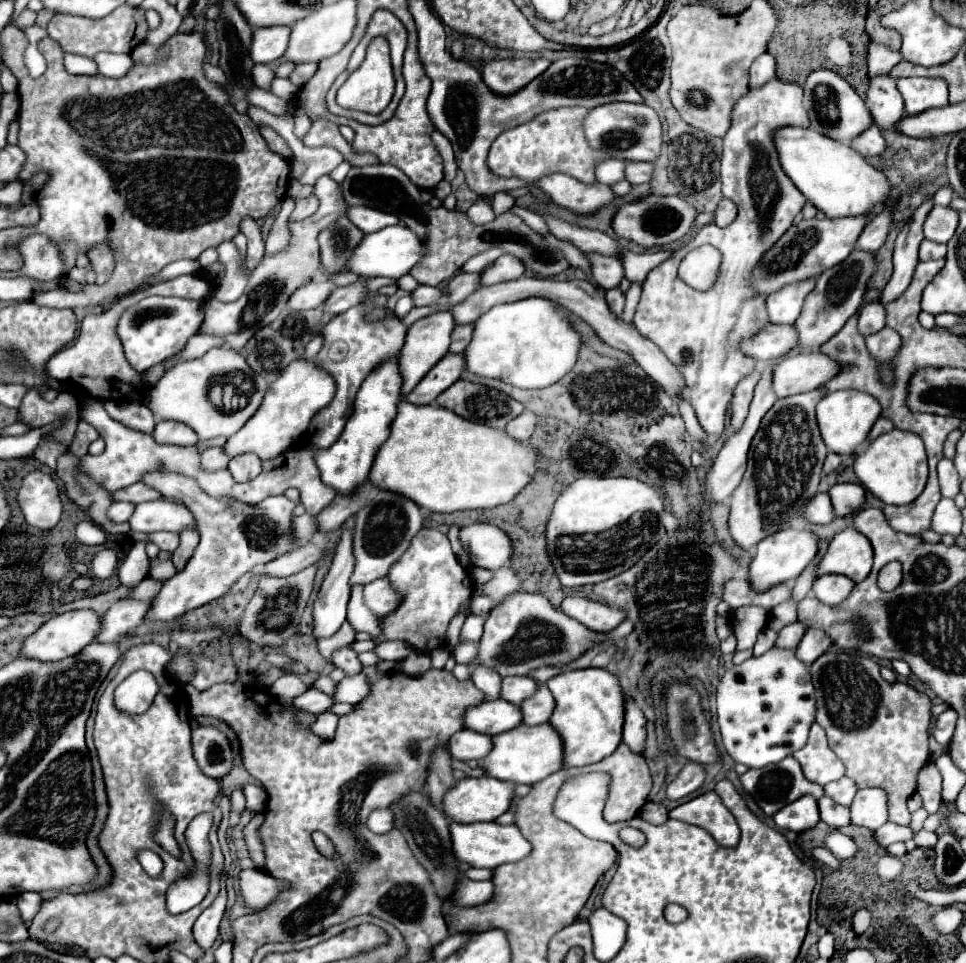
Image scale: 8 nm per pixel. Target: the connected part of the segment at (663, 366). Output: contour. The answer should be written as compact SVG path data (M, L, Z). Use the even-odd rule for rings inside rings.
M523 276L519 280L511 280L511 282L503 282L503 284L495 284L495 286L483 286L479 288L473 296L469 296L469 300L463 300L461 304L455 304L451 308L453 318L457 320L457 324L471 324L475 322L479 316L483 316L485 312L489 312L493 306L497 304L507 304L507 302L517 302L521 298L529 298L529 296L545 296L549 300L553 300L557 306L565 308L567 312L581 316L587 324L593 326L593 330L597 332L597 336L607 342L613 348L619 348L623 352L627 352L669 396L677 396L687 392L681 376L677 376L677 368L673 368L673 364L669 364L667 356L661 352L661 348L657 344L653 344L651 340L643 338L637 328L633 324L623 322L619 316L615 316L605 300L605 292L597 286L593 286L589 280L567 280L567 282L559 282L553 278L531 278L531 276Z

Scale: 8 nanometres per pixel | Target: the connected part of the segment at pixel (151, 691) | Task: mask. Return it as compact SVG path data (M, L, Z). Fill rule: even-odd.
M139 670L127 676L115 688L115 708L125 714L143 714L153 704L157 694L157 682L151 672Z

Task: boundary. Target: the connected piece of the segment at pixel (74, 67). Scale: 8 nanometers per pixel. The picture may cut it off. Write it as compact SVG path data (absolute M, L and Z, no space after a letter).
M65 54L65 68L67 72L73 74L87 74L87 76L97 74L97 64L91 58L77 56L77 54Z

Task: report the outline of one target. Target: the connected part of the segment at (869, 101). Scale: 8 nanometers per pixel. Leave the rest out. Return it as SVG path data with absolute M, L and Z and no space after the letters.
M889 74L871 76L869 90L865 94L865 106L881 130L891 128L899 118L903 118L903 98L895 86L895 78Z

